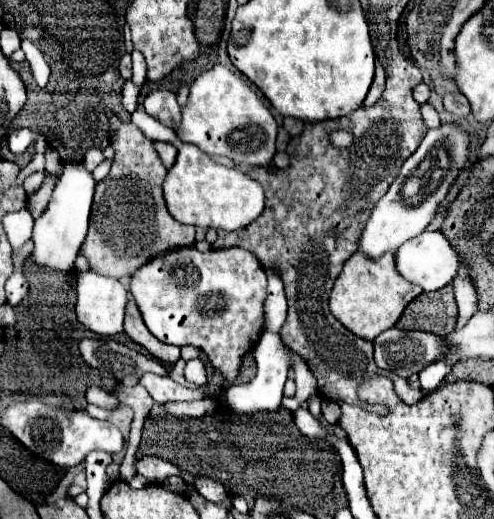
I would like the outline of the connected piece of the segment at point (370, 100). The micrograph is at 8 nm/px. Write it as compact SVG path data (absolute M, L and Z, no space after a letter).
M377 61L377 63L375 63L375 79L373 79L373 85L371 85L369 93L367 93L365 105L373 105L373 103L381 97L383 87L385 87L385 69L383 69L381 61Z

